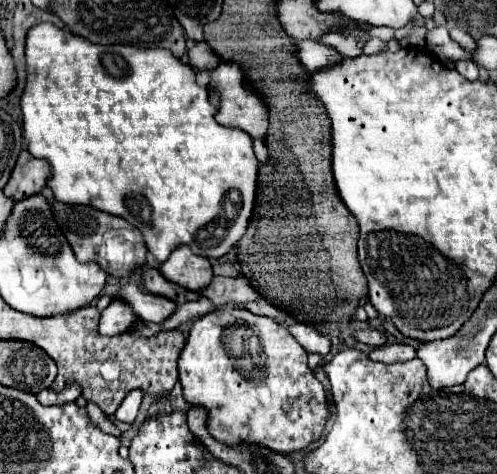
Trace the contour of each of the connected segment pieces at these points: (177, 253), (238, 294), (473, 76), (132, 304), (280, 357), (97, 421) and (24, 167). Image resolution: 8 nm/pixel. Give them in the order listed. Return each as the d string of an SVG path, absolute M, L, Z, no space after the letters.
M177 246L171 256L163 264L159 264L159 272L169 282L193 292L201 290L213 276L209 260L205 256L193 254L189 246Z
M213 276L209 286L201 290L203 296L207 296L215 306L223 304L235 304L243 306L249 300L259 300L261 296L247 284L243 278L225 278L225 276Z
M457 62L457 64L455 64L455 70L457 70L465 80L469 80L469 82L475 82L475 80L479 78L479 70L477 70L477 66L471 64L471 62Z
M137 284L121 286L115 298L123 300L143 322L161 322L175 310L175 302L169 302L167 298L145 292Z
M225 306L223 310L209 312L193 322L179 356L179 380L183 384L185 400L209 410L209 432L213 432L213 438L229 446L253 442L289 454L317 440L329 416L325 390L309 370L303 346L273 318L255 316L245 308Z
M88 402L86 409L91 422L93 422L99 430L103 430L103 432L107 432L107 434L113 434L113 436L119 436L119 434L121 434L121 432L113 426L113 422L101 412L101 409L95 403Z
M23 150L17 158L17 164L3 192L13 200L21 200L21 198L39 194L45 188L49 172L51 172L49 162L37 160L27 150Z

